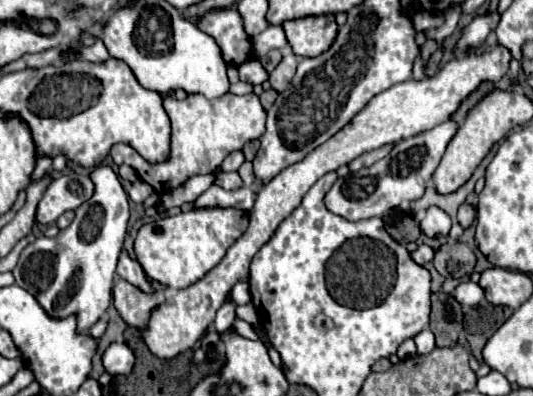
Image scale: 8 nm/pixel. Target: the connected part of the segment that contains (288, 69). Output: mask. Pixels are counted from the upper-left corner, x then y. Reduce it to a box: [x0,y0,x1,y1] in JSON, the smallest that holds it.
[269,51,297,91]

